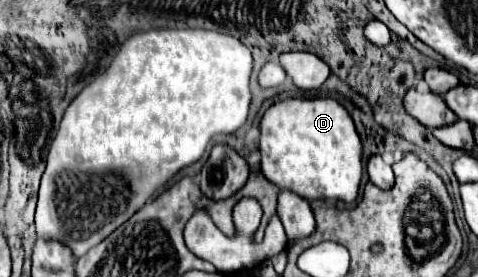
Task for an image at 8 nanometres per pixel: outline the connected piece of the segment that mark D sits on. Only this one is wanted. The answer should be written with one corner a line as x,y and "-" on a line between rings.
286,99
274,103
260,121
262,175
280,191
292,191
308,201
328,199
354,203
362,179
362,141
352,117
336,99

